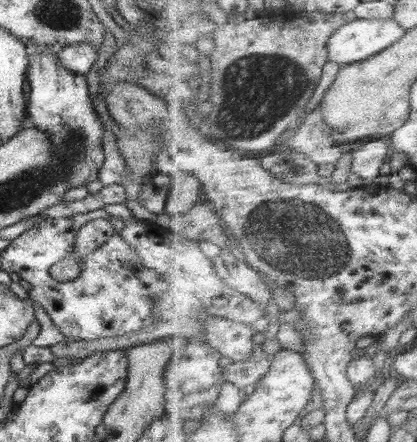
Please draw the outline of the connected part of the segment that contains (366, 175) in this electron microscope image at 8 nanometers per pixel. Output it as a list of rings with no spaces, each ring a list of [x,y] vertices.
[[[390,139],[368,141],[358,150],[352,151],[351,172],[363,178],[367,184],[374,184],[374,181],[380,177],[385,155],[390,149],[392,150]]]

